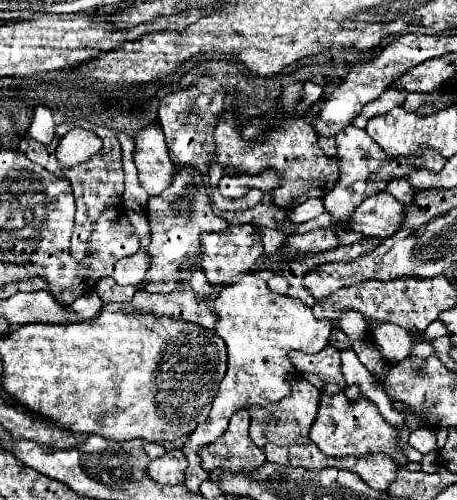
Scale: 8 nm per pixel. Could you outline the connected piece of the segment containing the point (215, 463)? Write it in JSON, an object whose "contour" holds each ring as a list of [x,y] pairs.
{"contour":[[[240,409],[232,415],[226,433],[212,445],[204,447],[202,467],[206,473],[228,471],[228,473],[252,473],[266,463],[264,451],[256,447],[248,435],[250,415]]]}

